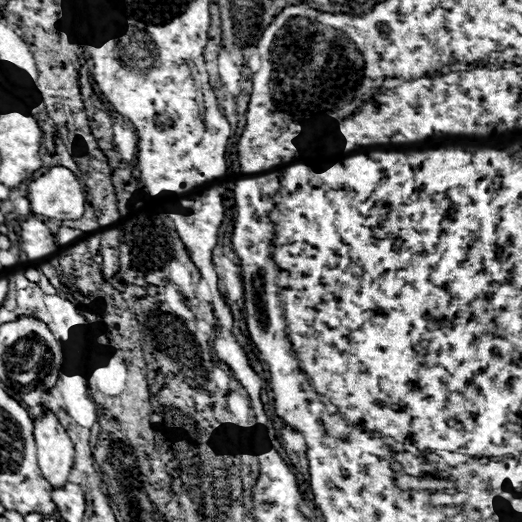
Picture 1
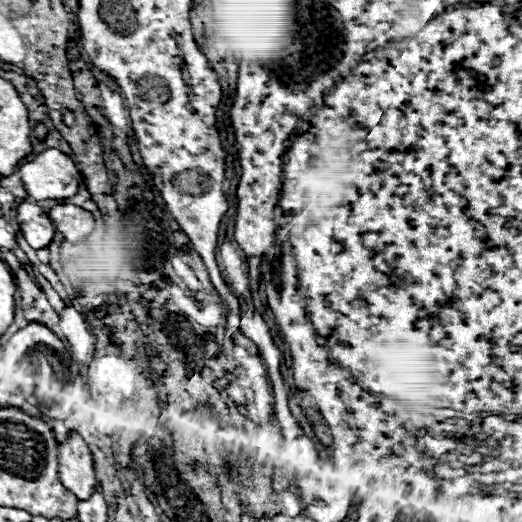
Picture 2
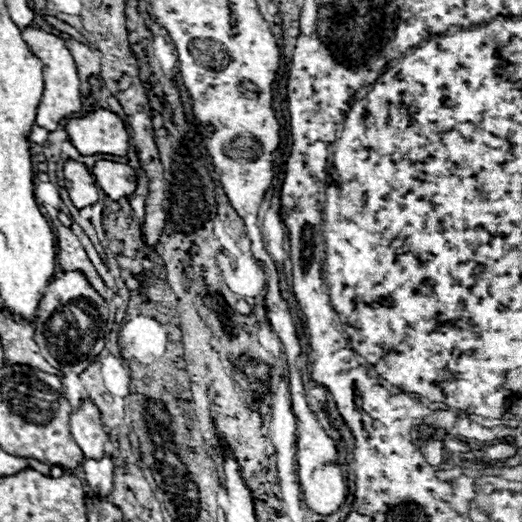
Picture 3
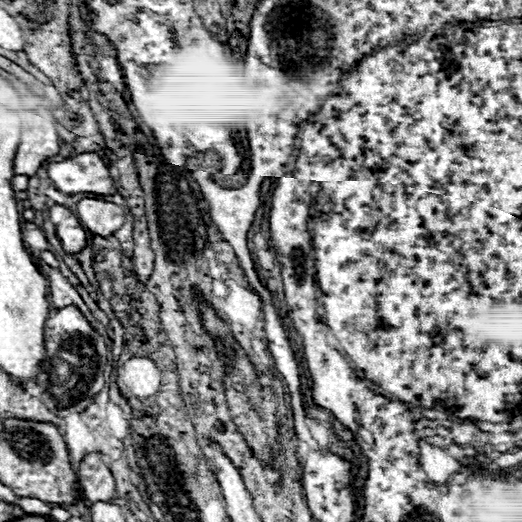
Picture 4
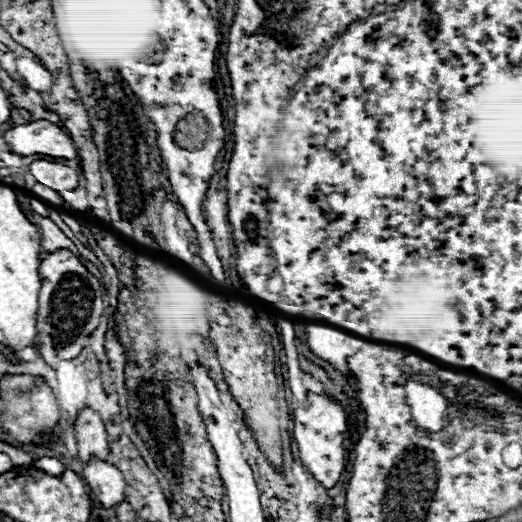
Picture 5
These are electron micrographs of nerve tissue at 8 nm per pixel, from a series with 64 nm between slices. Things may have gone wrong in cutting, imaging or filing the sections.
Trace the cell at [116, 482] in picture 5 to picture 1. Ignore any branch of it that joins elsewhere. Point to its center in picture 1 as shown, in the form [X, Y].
[71, 503]

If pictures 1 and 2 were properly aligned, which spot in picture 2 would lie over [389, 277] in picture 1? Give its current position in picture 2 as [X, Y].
[402, 248]

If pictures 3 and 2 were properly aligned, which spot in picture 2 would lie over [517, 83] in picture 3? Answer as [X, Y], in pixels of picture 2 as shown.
[478, 75]

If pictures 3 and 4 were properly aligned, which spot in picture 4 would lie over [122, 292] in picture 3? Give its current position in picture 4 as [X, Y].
[115, 330]

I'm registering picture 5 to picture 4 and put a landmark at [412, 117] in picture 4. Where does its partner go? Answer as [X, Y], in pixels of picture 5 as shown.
[394, 80]

